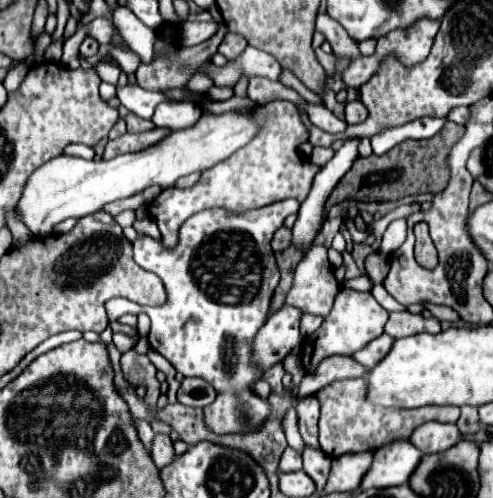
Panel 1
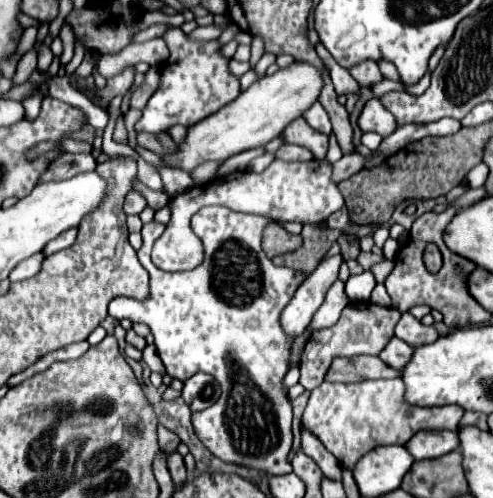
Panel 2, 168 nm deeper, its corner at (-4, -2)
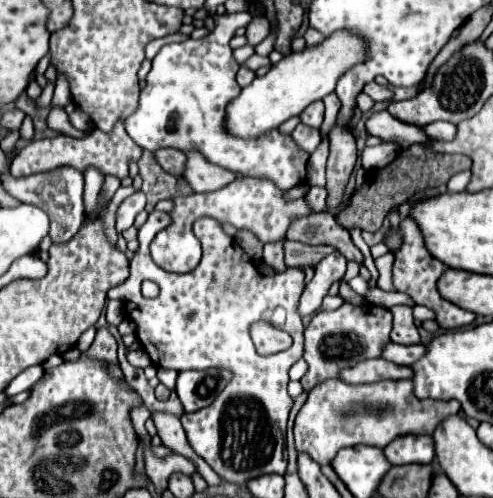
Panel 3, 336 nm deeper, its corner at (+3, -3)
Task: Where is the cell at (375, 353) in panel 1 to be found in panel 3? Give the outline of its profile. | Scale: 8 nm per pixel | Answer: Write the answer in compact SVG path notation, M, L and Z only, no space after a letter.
M386 344L382 356L388 360L388 362L394 362L394 364L400 364L400 366L412 366L412 362L416 362L422 354L424 354L426 346L424 344L416 344L416 346L402 346L402 344Z

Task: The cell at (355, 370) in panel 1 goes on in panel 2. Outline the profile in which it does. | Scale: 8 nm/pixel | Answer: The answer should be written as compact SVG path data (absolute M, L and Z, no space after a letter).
M357 355L335 359L325 379L339 383L355 383L365 379L391 379L391 377L401 377L401 371L387 367L379 357Z

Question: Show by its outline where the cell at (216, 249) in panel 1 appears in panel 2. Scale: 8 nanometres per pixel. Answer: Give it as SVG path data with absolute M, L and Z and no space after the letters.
M203 207L193 217L193 231L205 245L205 261L197 269L181 273L161 271L151 261L153 241L165 231L165 225L157 221L143 225L143 247L137 251L137 255L141 265L149 273L151 291L145 299L115 297L109 303L109 315L113 315L119 321L129 319L133 323L145 323L151 329L155 337L157 355L161 357L167 375L185 379L195 375L197 371L203 371L219 379L223 387L223 407L193 413L195 433L215 457L219 457L225 463L259 469L269 475L285 475L291 473L291 463L287 455L293 443L293 411L287 391L283 387L283 377L289 371L293 337L287 337L287 333L283 333L279 317L305 277L295 269L275 267L273 261L263 253L261 235L267 223L271 223L271 219L267 217L235 213L227 207Z

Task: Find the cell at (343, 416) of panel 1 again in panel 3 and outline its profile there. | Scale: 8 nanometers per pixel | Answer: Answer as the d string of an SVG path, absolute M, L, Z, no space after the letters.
M338 378L324 380L308 392L308 400L296 416L296 450L308 452L316 462L330 464L338 450L368 444L384 448L404 434L432 434L448 416L458 414L456 400L418 400L412 394L412 380L380 380L374 384L346 384Z

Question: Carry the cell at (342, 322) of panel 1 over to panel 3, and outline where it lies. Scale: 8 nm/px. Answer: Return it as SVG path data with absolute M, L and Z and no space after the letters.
M344 302L338 310L316 312L304 330L304 360L308 364L308 370L302 376L300 384L306 392L310 392L318 382L338 376L340 368L354 366L354 362L368 358L378 358L382 354L382 348L390 342L390 330L392 312L374 304L352 306Z

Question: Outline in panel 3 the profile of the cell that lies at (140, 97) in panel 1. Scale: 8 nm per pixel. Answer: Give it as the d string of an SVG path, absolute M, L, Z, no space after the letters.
M236 12L218 16L216 26L210 34L200 40L188 38L162 46L160 54L152 60L146 86L140 90L138 108L126 118L124 126L128 136L150 152L158 148L198 150L208 162L242 172L244 176L272 178L280 188L288 190L306 180L308 154L300 150L290 136L282 136L278 130L270 130L254 140L238 140L224 134L224 110L226 102L240 94L236 82L236 70L240 68L232 56L230 38L234 30L246 26L252 20L250 12Z

